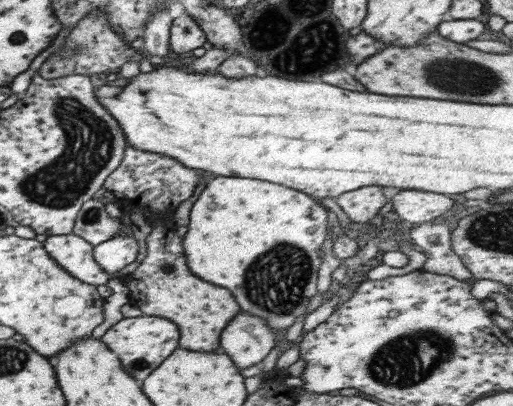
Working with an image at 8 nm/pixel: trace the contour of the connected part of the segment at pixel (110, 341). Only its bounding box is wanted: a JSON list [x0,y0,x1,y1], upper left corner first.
[101,314,179,384]

